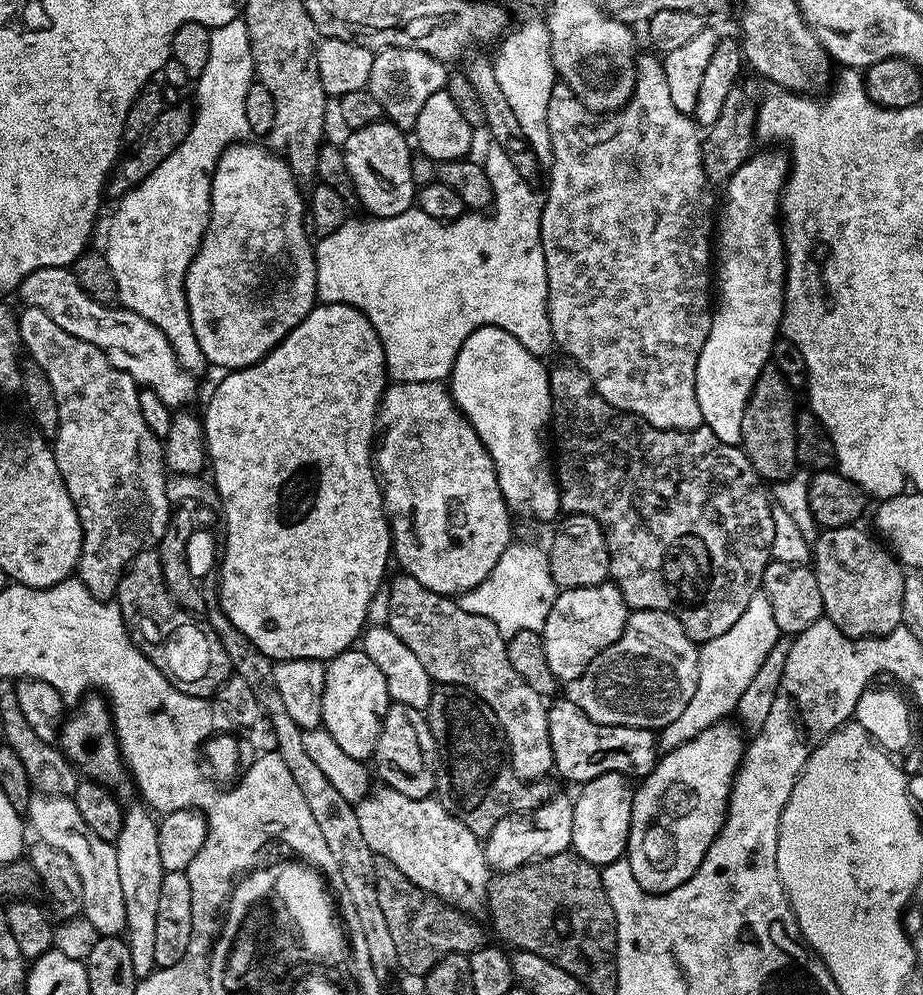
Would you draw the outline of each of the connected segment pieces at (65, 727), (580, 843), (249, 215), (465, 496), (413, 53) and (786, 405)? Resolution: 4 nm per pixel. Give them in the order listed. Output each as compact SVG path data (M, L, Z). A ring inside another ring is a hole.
M89 694L73 712L76 713L73 716L71 713L60 729L58 744L64 755L87 779L95 780L109 790L126 787L130 784L130 773L120 754L120 743L116 741L112 710L107 699L100 694Z
M622 774L599 775L581 785L573 801L574 823L571 835L574 853L599 868L607 867L627 851L630 818L633 812L635 789Z
M260 142L231 144L218 158L218 166L212 176L212 213L208 219L200 248L188 267L184 283L184 293L190 310L190 322L194 326L198 346L202 346L202 354L206 354L209 365L216 367L217 364L218 367L224 368L223 370L235 370L248 368L250 365L258 363L269 352L274 351L284 341L286 334L290 334L290 330L294 330L294 326L298 326L298 322L302 322L302 318L306 318L306 314L310 314L316 307L318 303L316 298L316 254L313 241L311 239L308 241L310 228L306 223L306 196L305 193L300 193L300 184L301 181L294 175L292 167L284 158L277 156L271 148Z
M441 381L410 382L409 384L392 382L385 387L378 413L378 443L374 448L374 467L382 485L384 506L392 529L392 550L395 559L400 559L400 564L404 567L401 569L418 582L422 582L422 586L443 596L455 597L461 592L469 592L482 582L482 578L486 578L486 574L490 574L490 570L494 570L494 562L498 562L498 558L502 558L509 544L513 543L512 520L514 521L514 516L498 486L496 463L490 458L482 438L478 438L474 426L460 413L460 407L454 402L451 391Z
M381 48L372 57L367 92L382 105L385 117L397 124L405 134L411 133L422 106L432 94L446 88L449 65L422 50L413 48Z
M770 362L758 374L758 378L752 387L750 398L744 407L742 414L742 438L740 444L744 453L750 458L754 470L765 482L775 482L790 478L798 468L796 462L796 414L798 405L794 397L794 389L788 384L788 379L776 369Z

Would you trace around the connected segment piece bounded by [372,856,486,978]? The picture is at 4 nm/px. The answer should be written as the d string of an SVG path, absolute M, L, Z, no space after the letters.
M376 856L372 881L374 890L378 890L378 907L386 917L394 941L399 971L404 971L408 976L423 978L441 956L467 954L485 947L484 932L476 918L410 882L410 878L406 878L406 874L402 874L394 862Z

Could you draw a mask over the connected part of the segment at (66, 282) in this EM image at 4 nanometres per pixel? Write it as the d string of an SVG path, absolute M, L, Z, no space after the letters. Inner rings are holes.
M43 268L26 274L18 289L19 296L21 305L42 310L42 314L47 314L54 326L62 326L66 334L74 334L74 338L98 346L114 367L130 374L140 388L154 390L168 408L180 410L191 405L188 403L196 396L197 377L182 370L166 334L162 334L154 322L146 322L142 314L134 314L123 306L99 304L78 286L68 268Z

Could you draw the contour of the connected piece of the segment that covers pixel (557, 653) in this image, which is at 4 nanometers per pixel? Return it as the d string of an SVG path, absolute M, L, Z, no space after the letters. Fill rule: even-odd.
M605 582L598 586L586 586L585 588L566 588L557 595L554 606L550 606L550 614L546 618L546 626L542 633L544 638L544 657L546 666L556 675L557 681L571 682L577 680L583 674L584 668L598 658L602 650L606 650L624 632L628 621L630 609L624 600L620 589L611 582Z

